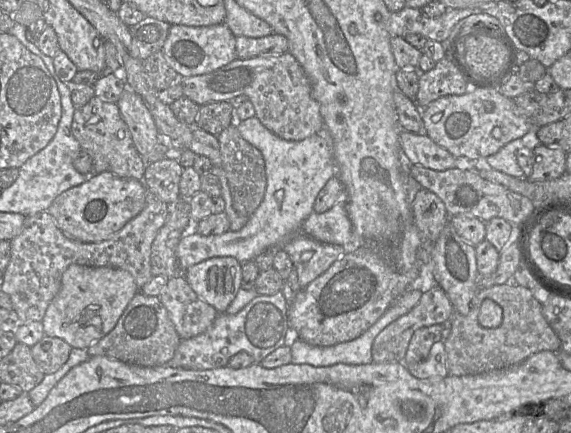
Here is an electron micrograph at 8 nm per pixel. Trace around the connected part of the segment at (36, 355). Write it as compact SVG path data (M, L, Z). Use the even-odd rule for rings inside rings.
M45 335L31 347L31 353L38 367L47 375L55 373L67 362L72 348L61 338Z

